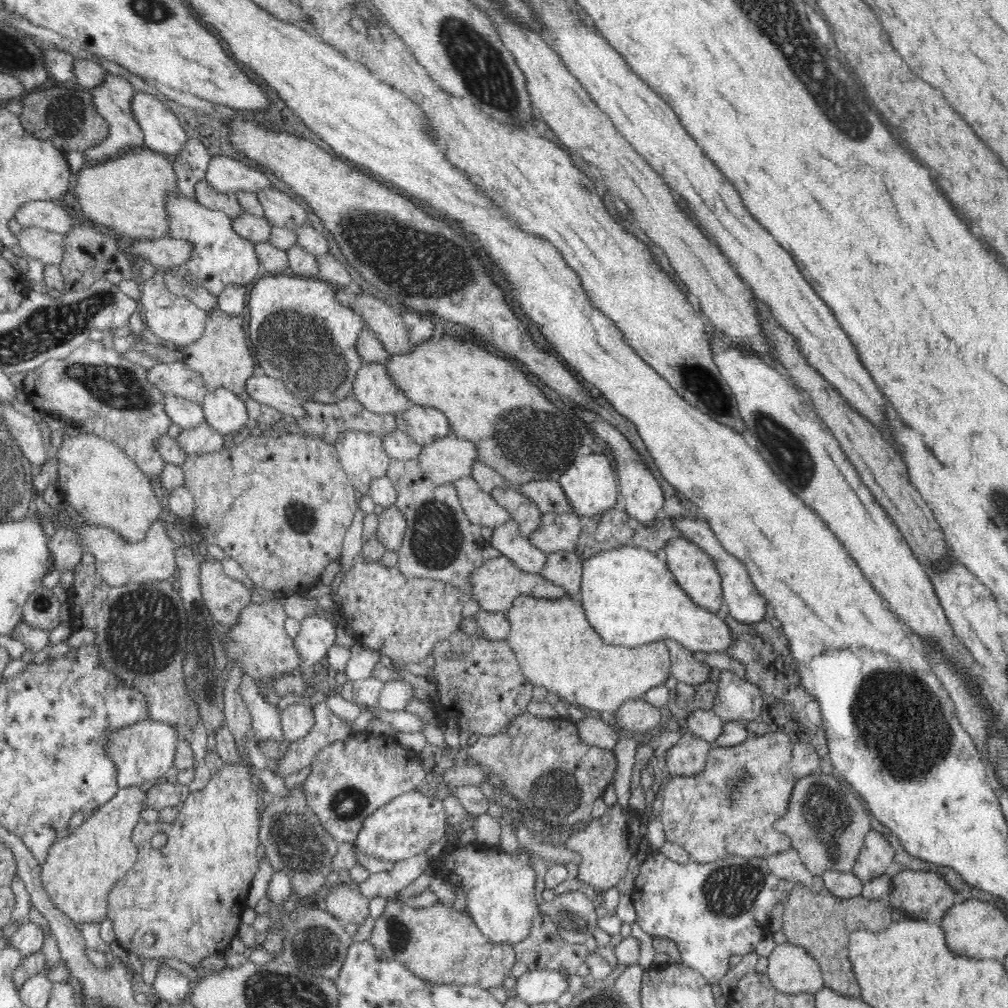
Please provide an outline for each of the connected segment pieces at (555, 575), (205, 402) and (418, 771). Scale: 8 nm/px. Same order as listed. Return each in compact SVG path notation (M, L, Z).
M557 551L548 553L546 566L539 572L540 578L562 586L569 597L575 601L582 598L582 562L583 556L574 551Z
M227 388L208 390L200 405L205 422L222 435L238 431L249 419L244 401Z
M367 730L356 731L344 740L323 746L310 768L300 787L306 794L307 806L340 844L354 844L366 816L402 793L417 790L429 778L419 754L398 743L392 734L375 736Z

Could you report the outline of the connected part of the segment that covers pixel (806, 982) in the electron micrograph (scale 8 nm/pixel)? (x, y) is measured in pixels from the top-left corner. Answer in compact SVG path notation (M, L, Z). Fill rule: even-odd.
M790 942L777 944L767 959L767 975L778 992L815 994L825 987L820 965L804 947Z

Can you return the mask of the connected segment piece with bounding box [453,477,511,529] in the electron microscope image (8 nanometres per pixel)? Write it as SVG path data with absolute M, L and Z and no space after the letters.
M472 477L454 480L453 485L466 516L476 526L495 529L510 522L509 511L496 501L495 495L484 492Z

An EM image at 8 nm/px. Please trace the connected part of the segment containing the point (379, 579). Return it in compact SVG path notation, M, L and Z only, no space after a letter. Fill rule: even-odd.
M362 552L356 558L356 563L350 572L343 578L337 595L342 597L340 602L342 602L345 622L348 622L348 626L354 630L353 636L356 642L360 641L380 655L385 654L390 659L405 665L425 662L433 646L459 628L466 601L462 590L457 587L430 578L406 578L398 571L398 566L386 568L381 566L379 561L366 563L362 559Z

